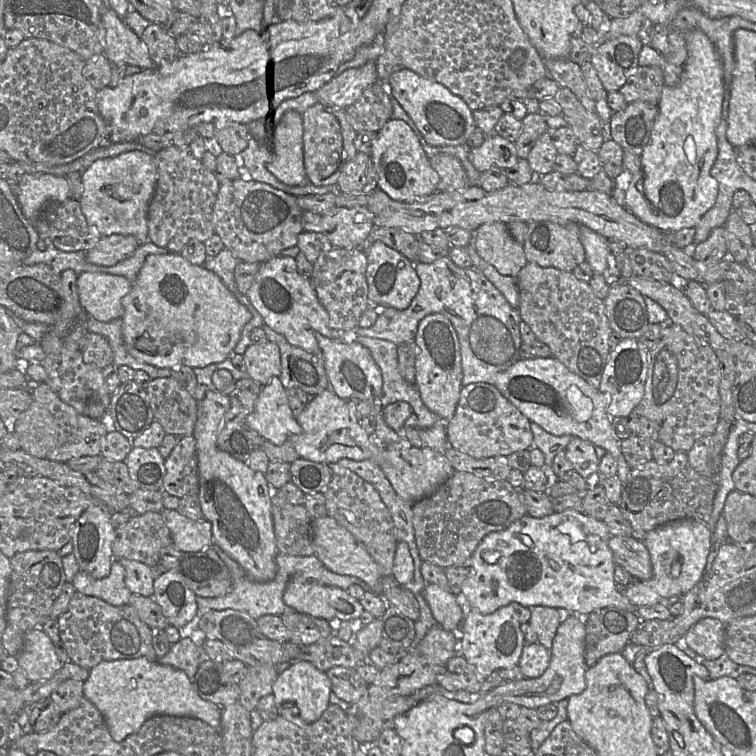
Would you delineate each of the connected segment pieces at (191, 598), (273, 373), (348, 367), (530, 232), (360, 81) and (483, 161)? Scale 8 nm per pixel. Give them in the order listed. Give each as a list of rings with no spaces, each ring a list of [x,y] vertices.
[[[165,570],[154,580],[153,596],[170,625],[181,629],[198,615],[197,595],[183,576]]]
[[[267,340],[252,343],[243,354],[245,371],[261,387],[281,374],[281,358],[277,344]]]
[[[316,333],[316,338],[322,352],[325,369],[329,379],[329,388],[336,395],[345,400],[359,398],[374,401],[374,410],[379,404],[382,395],[383,380],[380,368],[373,359],[368,348],[362,344],[352,341],[334,340]]]
[[[534,221],[527,224],[522,246],[529,263],[572,272],[586,260],[579,238],[579,224],[558,224],[551,221]]]
[[[376,61],[349,68],[336,74],[316,91],[318,102],[333,108],[346,109],[355,103],[364,90],[378,80]]]
[[[492,133],[486,136],[479,147],[469,149],[469,160],[482,173],[492,167],[510,168],[517,163],[519,157],[515,143]]]

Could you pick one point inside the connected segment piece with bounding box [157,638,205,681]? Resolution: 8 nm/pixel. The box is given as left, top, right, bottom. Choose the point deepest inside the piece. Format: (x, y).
(185, 655)

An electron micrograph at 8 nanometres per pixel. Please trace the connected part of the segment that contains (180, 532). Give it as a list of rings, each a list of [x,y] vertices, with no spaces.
[[[164,509],[162,515],[170,531],[172,543],[179,550],[198,552],[212,546],[213,532],[210,521],[195,521],[177,510]]]

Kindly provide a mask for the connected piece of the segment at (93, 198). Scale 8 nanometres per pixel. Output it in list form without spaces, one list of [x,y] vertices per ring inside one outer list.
[[[134,150],[99,159],[82,172],[83,193],[78,200],[87,223],[100,236],[131,235],[138,243],[149,241],[147,214],[157,183],[154,155]]]

